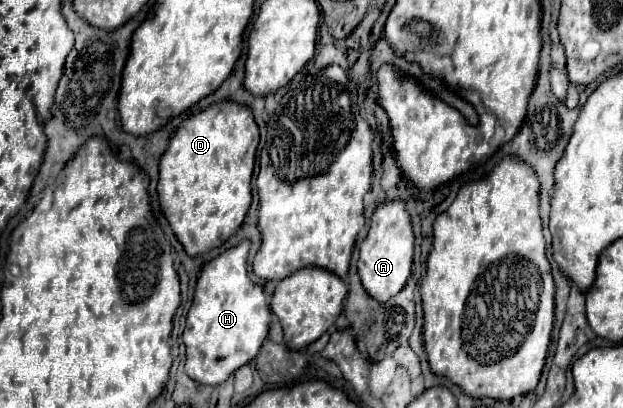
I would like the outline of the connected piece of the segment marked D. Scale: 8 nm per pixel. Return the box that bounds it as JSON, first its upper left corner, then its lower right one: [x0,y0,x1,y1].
[158,101,258,257]

